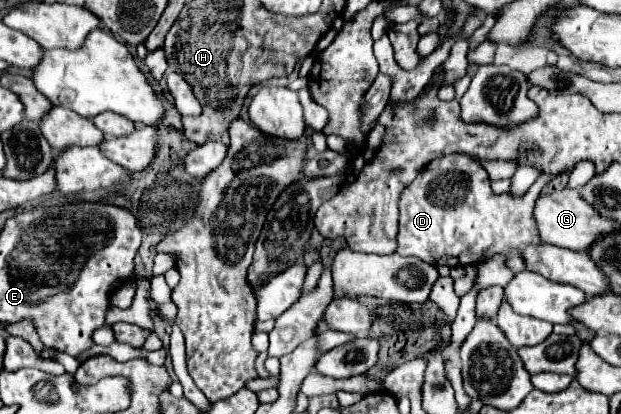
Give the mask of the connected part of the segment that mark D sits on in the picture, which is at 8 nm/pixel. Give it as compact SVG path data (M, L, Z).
M444 155L434 161L430 161L418 177L404 187L400 193L398 209L400 209L400 219L398 219L398 255L404 257L418 257L424 263L430 263L434 267L456 267L456 265L472 265L486 261L492 255L504 253L508 247L512 249L524 249L530 243L540 243L538 231L534 229L534 219L532 219L532 209L534 201L542 193L542 189L550 183L547 175L540 175L534 185L526 191L526 195L516 197L510 193L496 195L490 189L488 173L480 167L480 163L468 155Z

